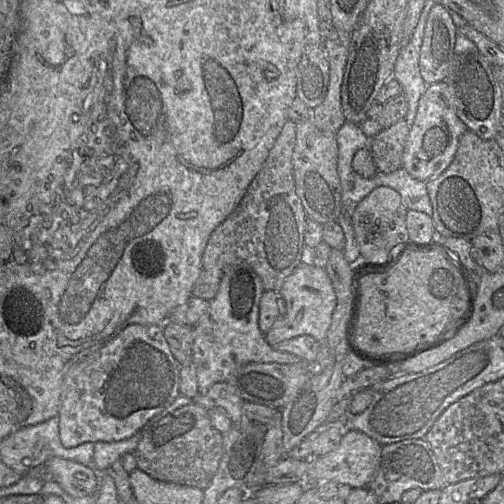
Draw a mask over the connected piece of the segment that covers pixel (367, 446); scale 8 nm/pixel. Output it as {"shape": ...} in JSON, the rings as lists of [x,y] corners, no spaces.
{"shape":[[[345,429],[338,447],[321,456],[312,456],[309,459],[300,459],[307,461],[307,470],[304,471],[304,480],[301,480],[303,486],[314,485],[317,481],[329,481],[332,480],[337,484],[348,484],[352,488],[366,487],[370,482],[373,474],[379,466],[381,460],[382,445],[376,440],[369,437],[365,433],[355,429]]]}

